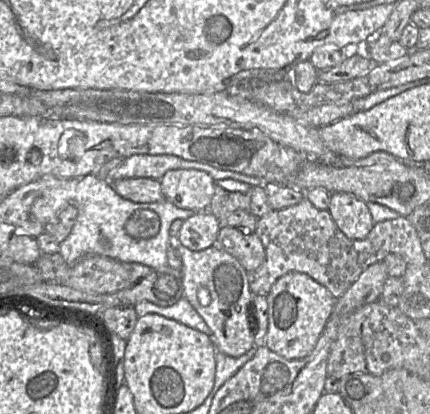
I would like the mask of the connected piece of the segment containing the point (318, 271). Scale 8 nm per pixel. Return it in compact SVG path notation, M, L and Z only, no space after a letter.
M305 197L297 205L272 210L258 218L255 234L264 246L266 258L258 269L248 272L250 290L254 295L267 296L280 277L294 271L307 274L338 299L370 265L387 256L387 252L376 248L368 238L352 240L346 237L328 210L316 208Z

